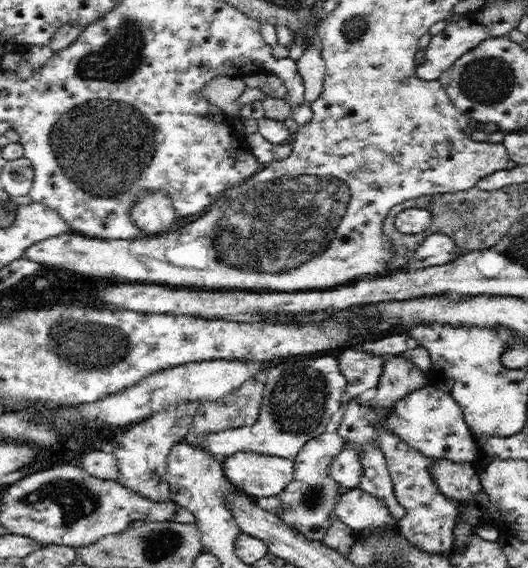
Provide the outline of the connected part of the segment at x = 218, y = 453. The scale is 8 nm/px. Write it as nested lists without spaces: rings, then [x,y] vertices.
[[[330,355],[277,362],[263,372],[262,378],[265,389],[256,421],[250,426],[211,436],[204,447],[208,455],[220,462],[240,452],[293,460],[304,444],[323,435],[334,413],[343,406],[348,387],[340,362]]]

